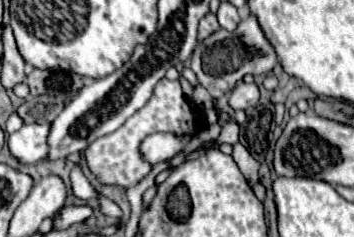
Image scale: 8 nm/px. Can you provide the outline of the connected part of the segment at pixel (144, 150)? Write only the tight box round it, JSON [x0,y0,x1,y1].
[141,133,193,165]

